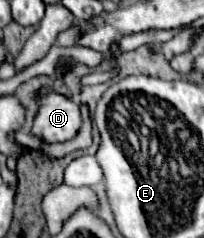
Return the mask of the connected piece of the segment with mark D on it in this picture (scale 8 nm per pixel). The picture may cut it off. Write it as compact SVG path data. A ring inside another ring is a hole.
M52 88L38 90L38 112L32 122L32 136L46 144L72 140L82 126L80 106Z

